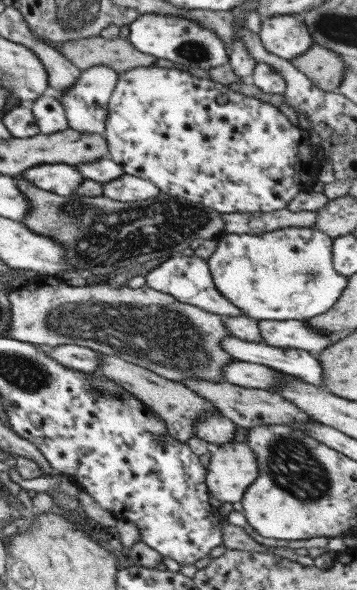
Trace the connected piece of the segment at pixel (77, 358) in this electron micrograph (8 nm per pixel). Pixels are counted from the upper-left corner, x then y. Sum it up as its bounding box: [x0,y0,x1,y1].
[42,344,101,373]

